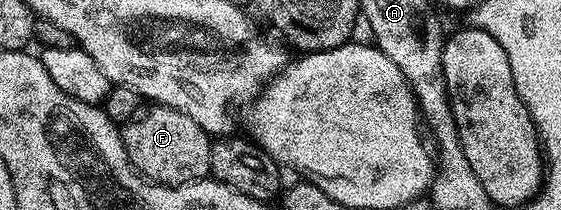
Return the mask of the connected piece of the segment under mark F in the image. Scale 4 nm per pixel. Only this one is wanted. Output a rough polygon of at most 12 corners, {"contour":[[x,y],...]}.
{"contour":[[154,104],[121,127],[131,166],[159,186],[209,179],[211,135]]}

